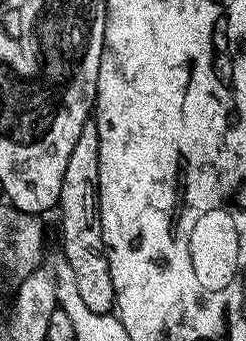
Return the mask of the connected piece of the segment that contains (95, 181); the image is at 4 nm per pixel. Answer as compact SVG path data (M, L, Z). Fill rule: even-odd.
M96 122L83 125L83 133L75 141L75 149L71 149L71 157L67 160L67 169L63 172L63 189L61 190L61 251L63 262L75 273L75 289L79 289L79 297L87 309L100 315L108 315L114 310L117 298L115 285L111 281L111 269L105 256L103 241L103 225L99 209L99 133Z

